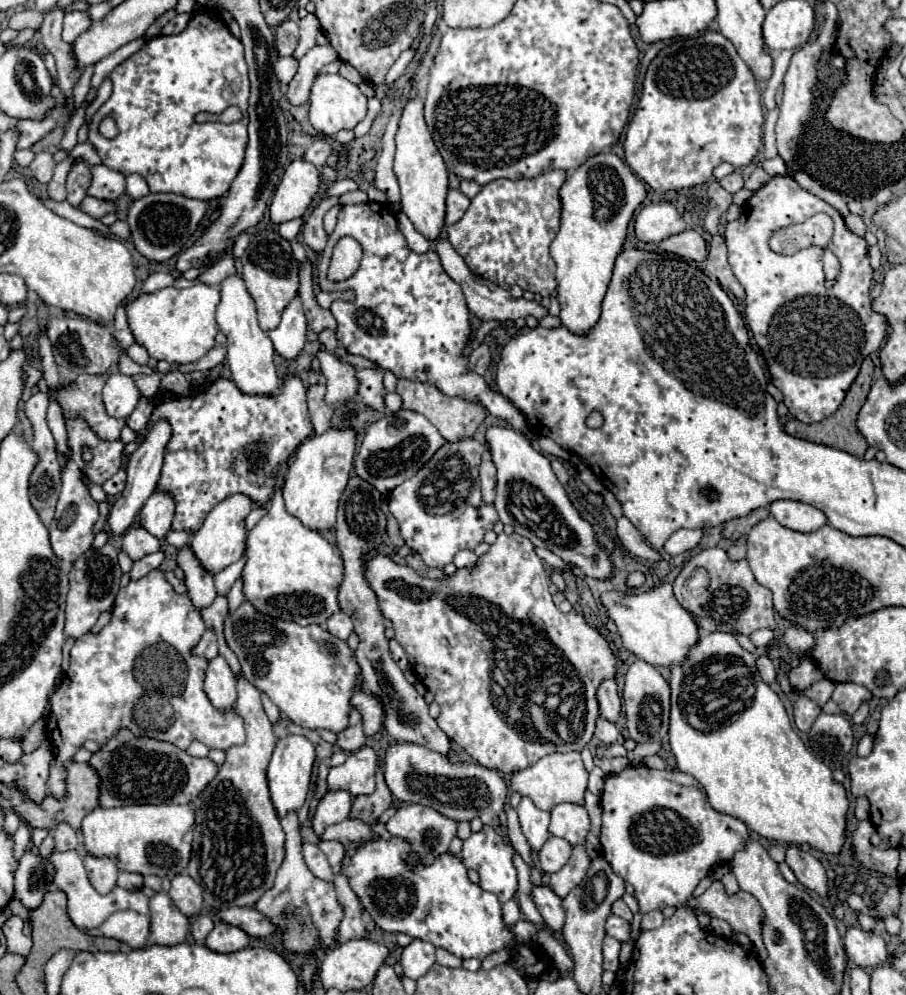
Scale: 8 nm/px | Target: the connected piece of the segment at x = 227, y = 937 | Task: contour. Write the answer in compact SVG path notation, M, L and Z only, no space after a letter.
M218 921L208 933L204 945L216 953L232 953L248 947L248 935L240 927Z

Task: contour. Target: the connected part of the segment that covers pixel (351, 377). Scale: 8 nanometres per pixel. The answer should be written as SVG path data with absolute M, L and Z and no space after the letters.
M320 349L316 353L316 359L320 361L320 369L322 369L324 377L326 377L324 401L330 407L338 407L344 401L350 401L356 395L354 367L342 363L336 355L328 353L326 349Z

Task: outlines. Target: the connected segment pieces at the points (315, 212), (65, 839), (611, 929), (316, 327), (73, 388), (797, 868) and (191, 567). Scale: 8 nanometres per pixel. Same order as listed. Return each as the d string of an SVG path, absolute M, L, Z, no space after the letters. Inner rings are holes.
M326 197L322 199L312 211L310 215L306 217L304 221L304 229L302 229L302 237L304 237L304 243L314 251L314 253L322 253L322 249L326 247L326 241L328 241L328 235L322 227L322 219L326 215L326 211L330 207L334 207L338 203L338 197Z
M58 823L54 829L54 849L56 851L68 851L76 849L78 845L78 833L68 823Z
M610 915L606 919L606 935L614 937L618 941L628 941L630 939L630 923L616 915Z
M304 263L304 269L300 269L300 297L304 301L304 313L308 319L308 325L314 333L320 333L324 329L332 329L336 331L337 323L330 313L330 309L322 309L316 303L316 295L312 291L312 269L310 263Z
M76 375L68 383L60 383L56 391L48 391L48 395L54 395L60 403L64 419L82 417L104 441L116 441L126 425L126 419L108 417L102 403L100 375Z
M788 845L786 847L786 863L804 887L820 893L823 898L829 897L826 869L812 853L802 851L798 845Z
M188 547L180 549L178 553L178 565L186 573L186 589L192 605L202 611L204 607L210 607L216 599L216 589L214 589L214 579L210 573L204 573L200 569L200 563L196 557L192 557L192 551Z

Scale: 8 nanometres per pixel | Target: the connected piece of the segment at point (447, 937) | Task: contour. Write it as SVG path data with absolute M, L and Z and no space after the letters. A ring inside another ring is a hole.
M398 837L364 843L352 857L344 857L342 867L350 887L380 929L428 941L460 959L484 959L502 949L510 949L510 963L522 977L538 979L548 973L552 965L550 959L542 953L536 957L532 947L516 941L512 927L502 919L498 897L472 883L458 857L444 853L444 857L438 857L430 867L414 865L412 869L404 865L404 857L408 857L408 841L400 841Z

